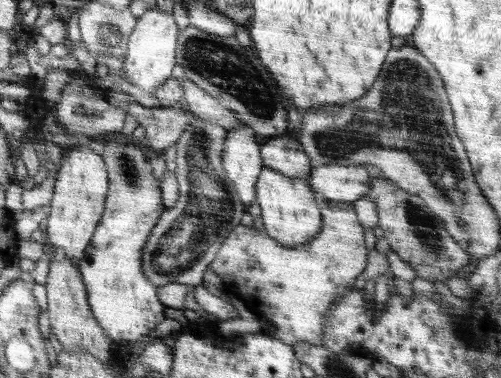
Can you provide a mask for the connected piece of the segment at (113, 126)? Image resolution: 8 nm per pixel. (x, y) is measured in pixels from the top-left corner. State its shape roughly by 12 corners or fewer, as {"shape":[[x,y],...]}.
{"shape":[[71,74],[54,116],[72,135],[120,132],[126,112]]}

